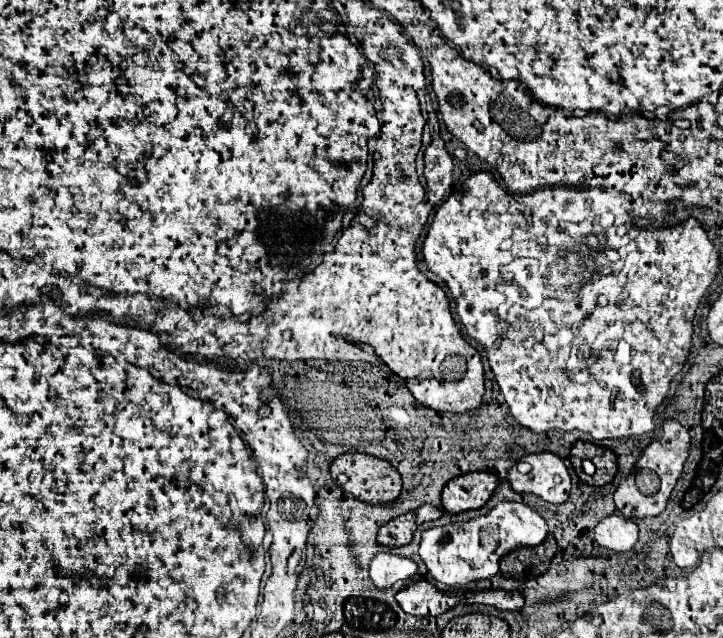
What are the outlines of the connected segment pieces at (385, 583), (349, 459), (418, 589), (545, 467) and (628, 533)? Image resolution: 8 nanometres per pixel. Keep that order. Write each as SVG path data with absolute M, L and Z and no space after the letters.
M378 553L370 563L370 577L376 589L388 589L398 581L412 579L418 567L408 557L398 557L394 553Z
M364 453L340 455L332 463L330 473L346 493L350 493L354 499L370 503L370 505L392 503L392 501L398 499L398 495L402 491L400 473L390 465L390 461L384 461L384 459L378 459L378 457L372 457L372 455L364 455Z
M418 581L410 583L404 589L398 591L396 601L400 607L410 613L410 615L420 615L420 617L430 617L430 615L442 615L450 609L448 605L448 595L438 591L432 583L428 581Z
M536 453L526 457L524 463L530 463L528 473L520 473L518 467L512 467L508 471L508 479L514 491L532 493L554 505L566 503L570 489L570 473L558 455Z
M610 515L594 529L596 543L604 549L622 553L630 551L638 541L638 525L622 515Z

